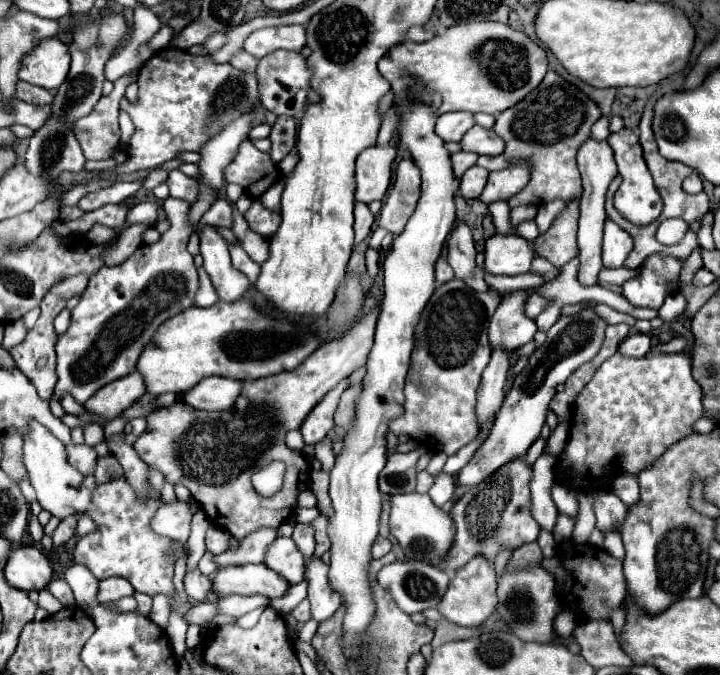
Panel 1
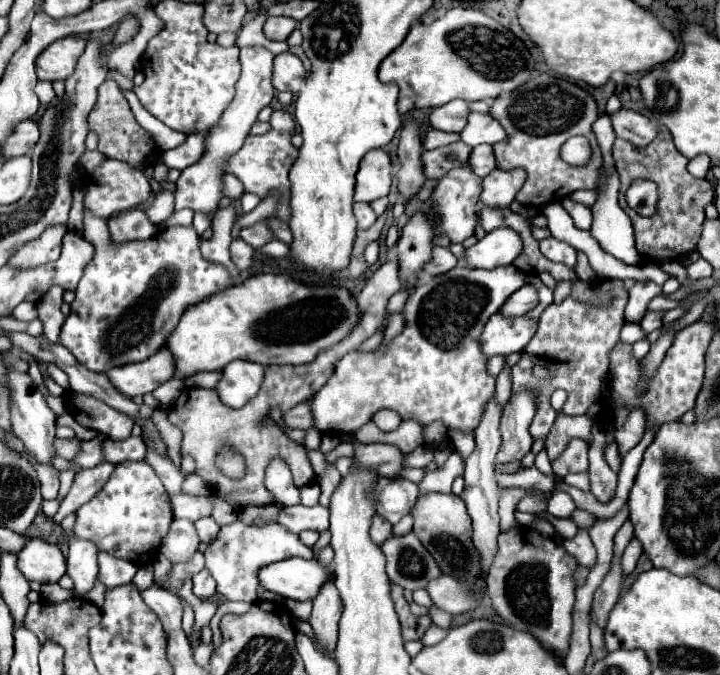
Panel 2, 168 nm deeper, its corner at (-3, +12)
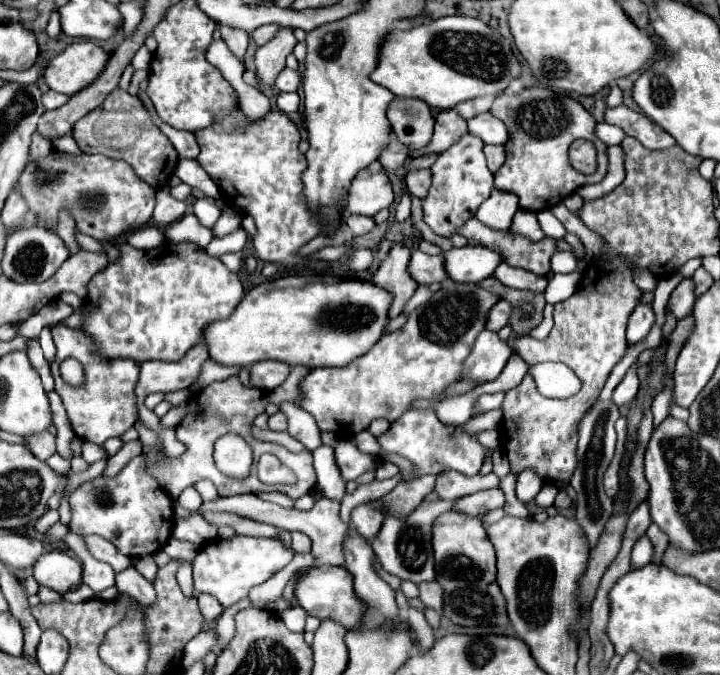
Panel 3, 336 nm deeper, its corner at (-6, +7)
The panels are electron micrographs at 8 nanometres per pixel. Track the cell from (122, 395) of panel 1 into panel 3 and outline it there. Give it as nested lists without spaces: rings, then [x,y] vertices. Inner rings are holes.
[[[197,343],[185,353],[183,359],[171,361],[143,361],[139,381],[135,385],[137,405],[143,405],[143,399],[151,393],[168,393],[187,389],[197,379],[201,363],[207,361],[207,349],[203,343]]]

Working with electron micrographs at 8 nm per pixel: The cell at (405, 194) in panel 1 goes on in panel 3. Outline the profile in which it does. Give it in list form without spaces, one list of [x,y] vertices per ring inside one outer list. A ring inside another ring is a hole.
[[[397,97],[387,109],[387,119],[391,121],[397,139],[413,151],[425,147],[432,138],[435,118],[431,117],[431,109],[425,101]]]

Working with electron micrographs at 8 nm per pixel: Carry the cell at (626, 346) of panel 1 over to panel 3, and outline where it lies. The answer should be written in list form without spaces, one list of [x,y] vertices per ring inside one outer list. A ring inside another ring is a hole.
[[[683,279],[675,291],[671,293],[671,299],[667,303],[667,309],[675,315],[675,319],[683,319],[685,315],[689,315],[693,311],[693,303],[695,303],[695,295],[693,295],[693,283],[691,279]]]

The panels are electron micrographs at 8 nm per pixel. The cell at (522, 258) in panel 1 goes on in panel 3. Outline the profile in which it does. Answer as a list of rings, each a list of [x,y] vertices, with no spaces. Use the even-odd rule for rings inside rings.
[[[467,245],[463,249],[451,249],[445,253],[445,269],[453,281],[481,283],[491,277],[503,257],[483,245]]]

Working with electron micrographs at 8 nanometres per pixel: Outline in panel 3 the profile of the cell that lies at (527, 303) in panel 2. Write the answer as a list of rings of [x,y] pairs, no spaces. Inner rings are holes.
[[[501,299],[501,301],[489,311],[489,317],[487,317],[487,329],[499,331],[501,327],[507,325],[509,317],[511,317],[511,303]]]

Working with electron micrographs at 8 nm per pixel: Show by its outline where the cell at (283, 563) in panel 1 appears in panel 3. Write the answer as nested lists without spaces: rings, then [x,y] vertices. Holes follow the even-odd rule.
[[[233,535],[231,539],[217,539],[201,547],[193,559],[195,593],[213,593],[223,607],[231,607],[245,599],[251,587],[265,583],[277,571],[281,571],[291,559],[293,549],[287,549],[279,539]]]

